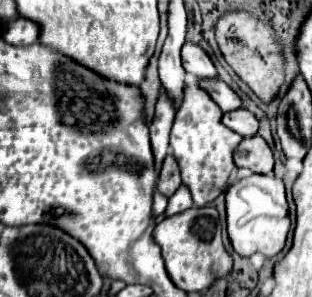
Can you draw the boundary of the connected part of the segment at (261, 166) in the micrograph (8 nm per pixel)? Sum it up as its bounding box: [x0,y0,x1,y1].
[234,135,274,175]

